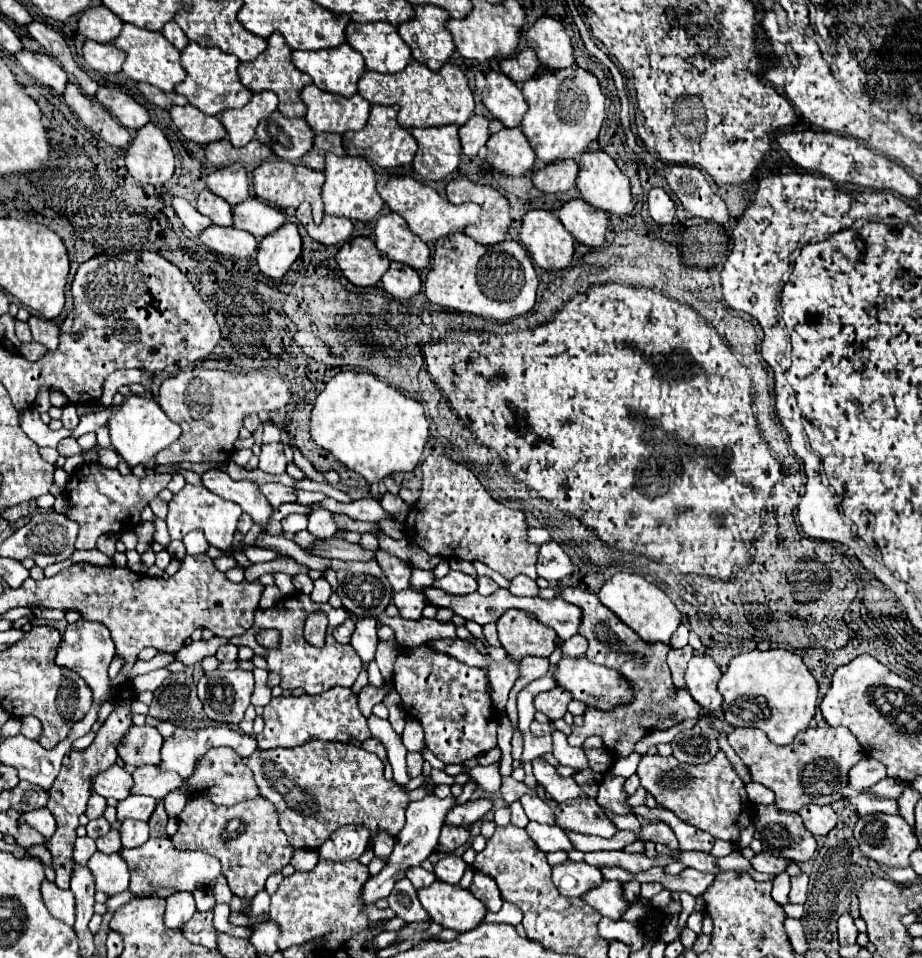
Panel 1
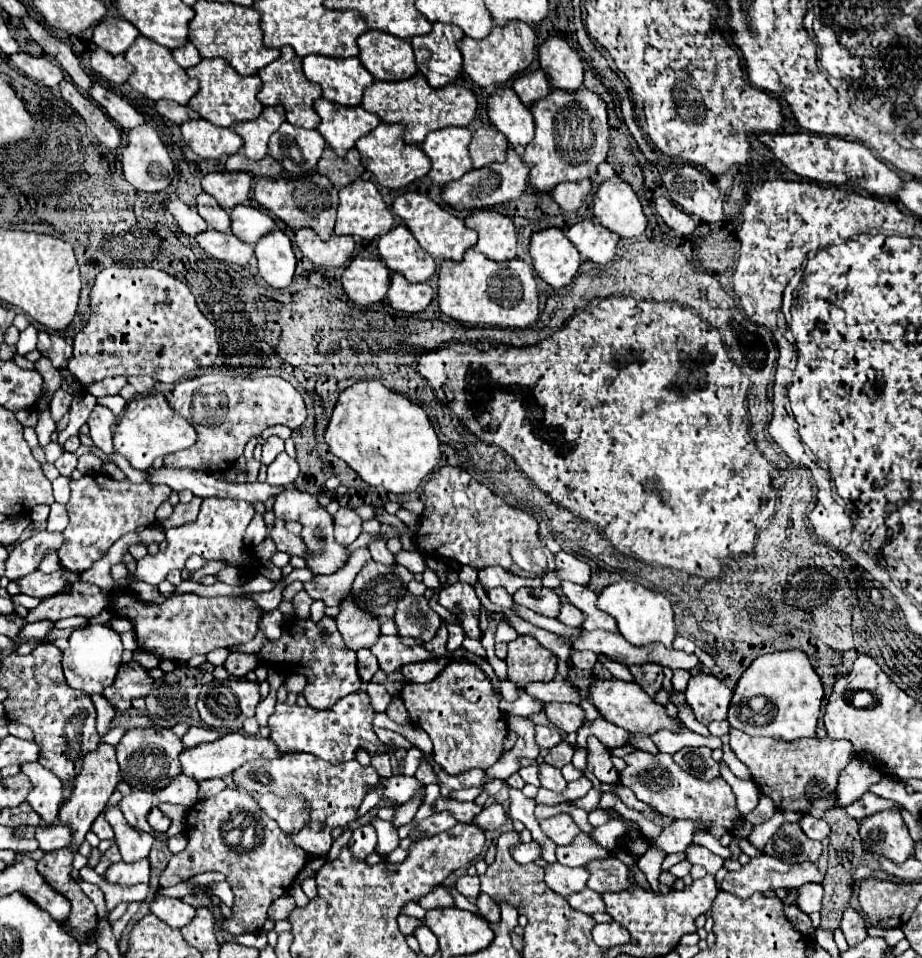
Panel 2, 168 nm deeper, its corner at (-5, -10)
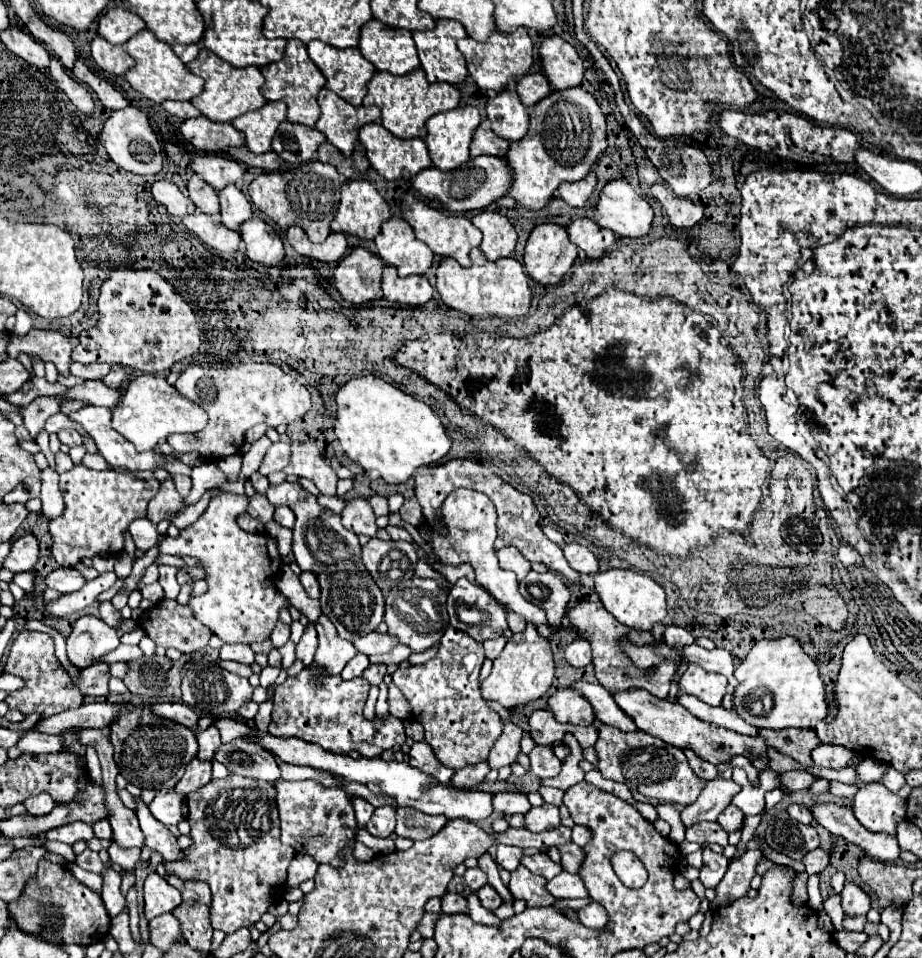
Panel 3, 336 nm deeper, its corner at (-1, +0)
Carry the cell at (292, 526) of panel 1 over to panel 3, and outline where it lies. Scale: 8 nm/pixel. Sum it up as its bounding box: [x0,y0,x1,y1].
[274,507,294,529]

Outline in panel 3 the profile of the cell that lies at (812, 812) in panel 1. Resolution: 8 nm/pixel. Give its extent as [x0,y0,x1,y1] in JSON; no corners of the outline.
[788,803,814,825]

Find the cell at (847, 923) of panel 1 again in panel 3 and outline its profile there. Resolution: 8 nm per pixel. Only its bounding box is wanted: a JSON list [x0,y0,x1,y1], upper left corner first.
[840,883,870,917]

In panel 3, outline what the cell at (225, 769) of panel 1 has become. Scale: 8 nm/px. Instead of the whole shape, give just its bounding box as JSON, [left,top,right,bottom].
[276,781,356,867]

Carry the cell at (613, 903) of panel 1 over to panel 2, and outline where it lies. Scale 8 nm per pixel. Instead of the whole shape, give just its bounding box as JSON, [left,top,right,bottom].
[566,889,604,915]

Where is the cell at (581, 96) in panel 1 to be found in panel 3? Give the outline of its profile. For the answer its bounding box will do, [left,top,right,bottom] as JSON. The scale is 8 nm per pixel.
[506,85,606,209]

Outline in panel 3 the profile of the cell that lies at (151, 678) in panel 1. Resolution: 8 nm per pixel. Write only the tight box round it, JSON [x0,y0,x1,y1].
[76,663,110,697]

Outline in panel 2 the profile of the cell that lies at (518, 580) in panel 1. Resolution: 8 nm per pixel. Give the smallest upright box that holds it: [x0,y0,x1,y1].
[514,587,560,617]

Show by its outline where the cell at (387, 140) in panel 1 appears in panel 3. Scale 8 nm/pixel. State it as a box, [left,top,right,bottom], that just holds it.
[360,123,432,181]

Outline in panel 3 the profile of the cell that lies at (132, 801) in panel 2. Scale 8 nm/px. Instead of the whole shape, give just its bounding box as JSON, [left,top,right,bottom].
[134,797,182,861]

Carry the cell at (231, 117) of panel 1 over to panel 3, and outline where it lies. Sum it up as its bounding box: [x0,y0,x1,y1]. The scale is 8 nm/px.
[232,101,286,153]

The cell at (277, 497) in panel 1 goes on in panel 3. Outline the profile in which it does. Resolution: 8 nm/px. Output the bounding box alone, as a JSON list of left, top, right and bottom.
[266,483,384,641]

